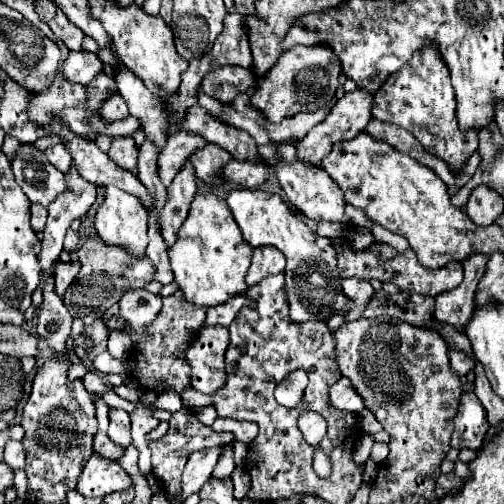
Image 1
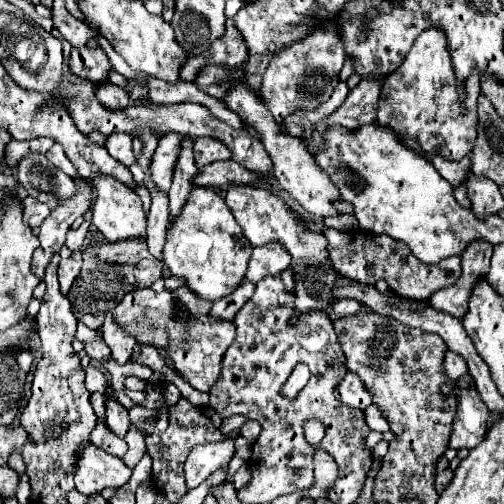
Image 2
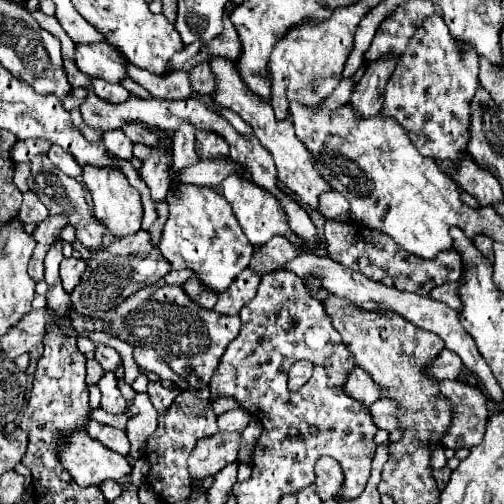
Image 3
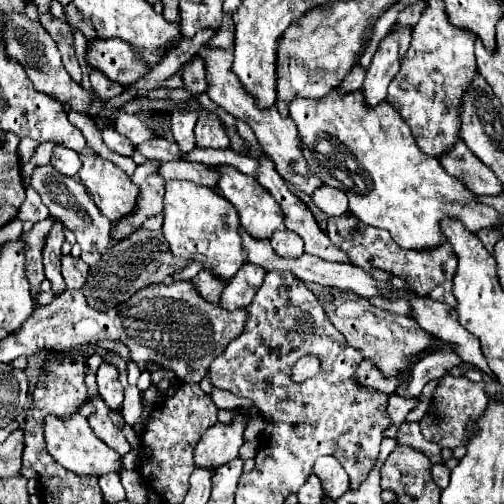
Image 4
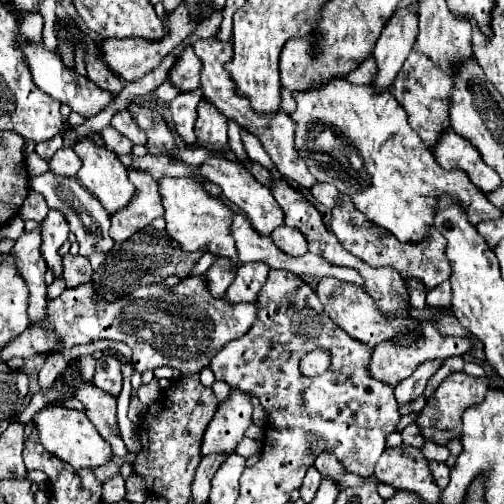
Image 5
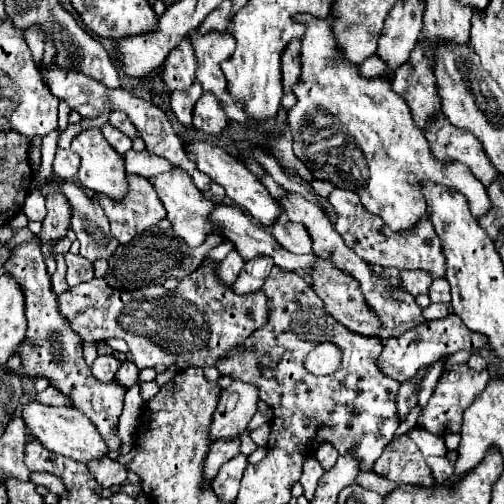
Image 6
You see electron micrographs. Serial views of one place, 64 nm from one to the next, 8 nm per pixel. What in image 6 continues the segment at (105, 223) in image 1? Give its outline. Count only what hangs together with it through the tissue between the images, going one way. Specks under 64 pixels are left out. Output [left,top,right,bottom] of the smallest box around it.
[70,128,128,200]

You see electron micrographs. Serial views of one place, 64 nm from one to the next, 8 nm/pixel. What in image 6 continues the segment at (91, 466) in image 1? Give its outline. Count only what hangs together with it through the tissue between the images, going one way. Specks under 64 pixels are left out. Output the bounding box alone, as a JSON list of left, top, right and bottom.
[22,400,108,462]

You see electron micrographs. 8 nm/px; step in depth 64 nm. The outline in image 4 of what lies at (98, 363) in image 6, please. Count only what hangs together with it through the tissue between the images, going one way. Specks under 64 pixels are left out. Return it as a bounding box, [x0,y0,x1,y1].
[96,362,124,410]

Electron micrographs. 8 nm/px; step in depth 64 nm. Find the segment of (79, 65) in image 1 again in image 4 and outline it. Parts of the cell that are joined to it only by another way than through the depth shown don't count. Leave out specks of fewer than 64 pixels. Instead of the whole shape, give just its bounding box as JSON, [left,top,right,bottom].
[86,38,148,86]

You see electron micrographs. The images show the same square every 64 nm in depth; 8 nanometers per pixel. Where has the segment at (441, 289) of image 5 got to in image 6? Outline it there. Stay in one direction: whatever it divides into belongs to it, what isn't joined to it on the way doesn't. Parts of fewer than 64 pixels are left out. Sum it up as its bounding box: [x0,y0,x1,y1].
[428,278,451,302]

